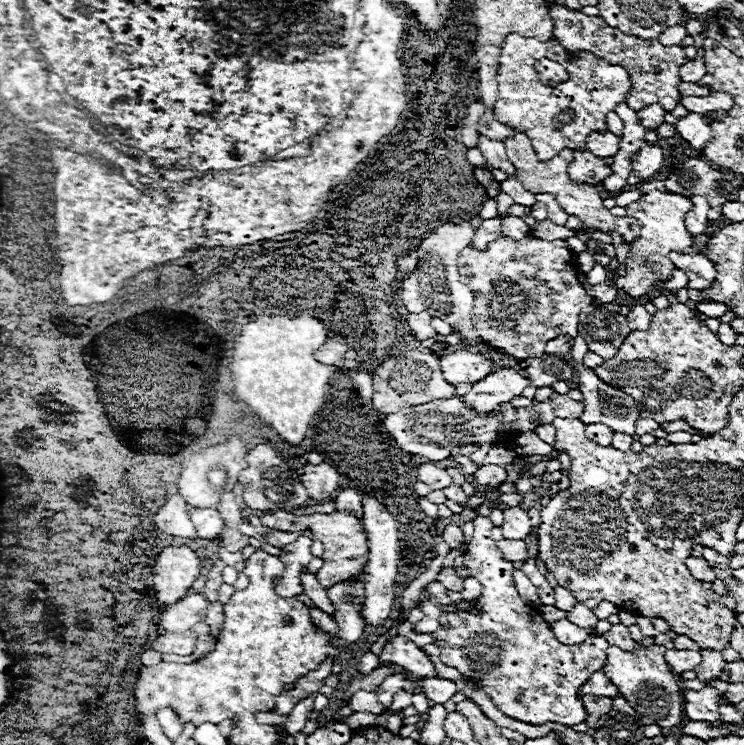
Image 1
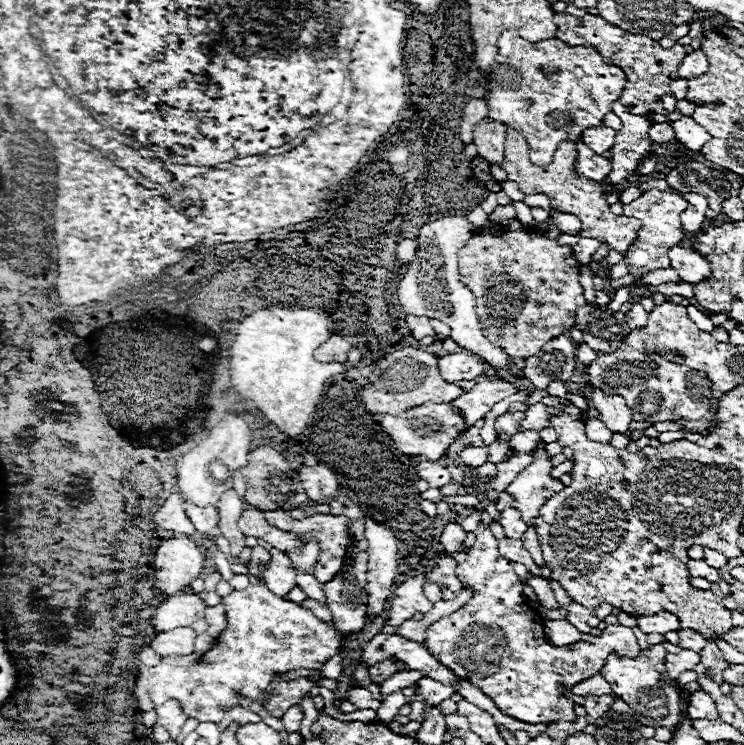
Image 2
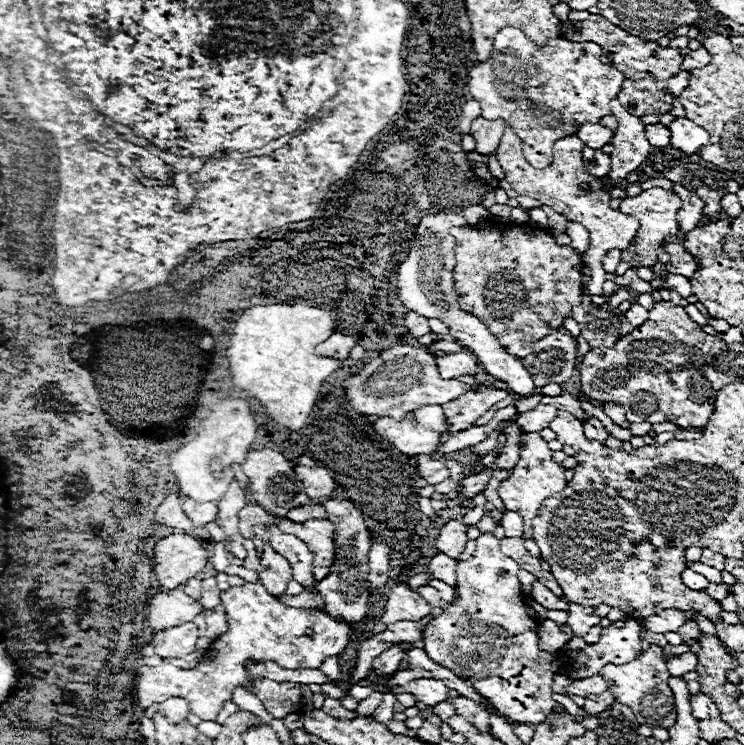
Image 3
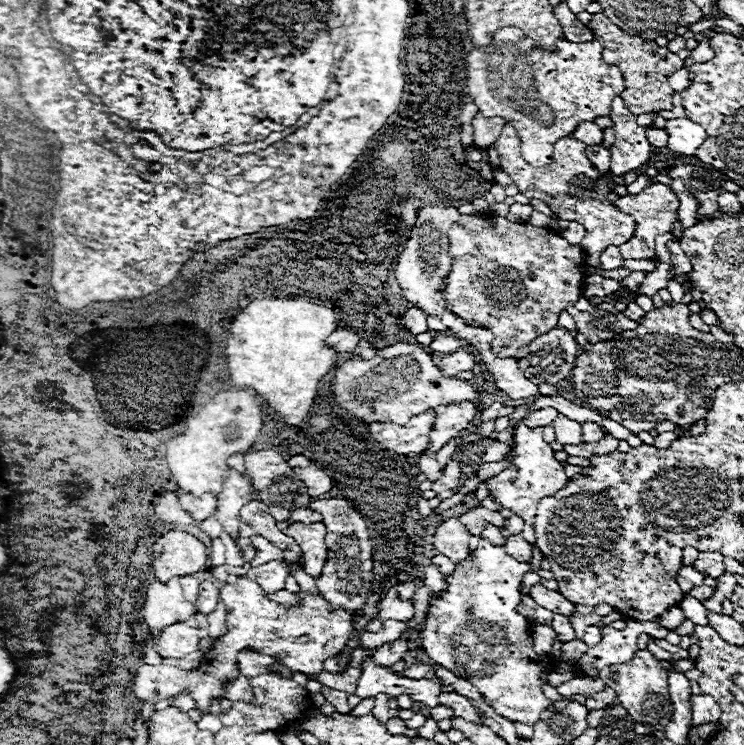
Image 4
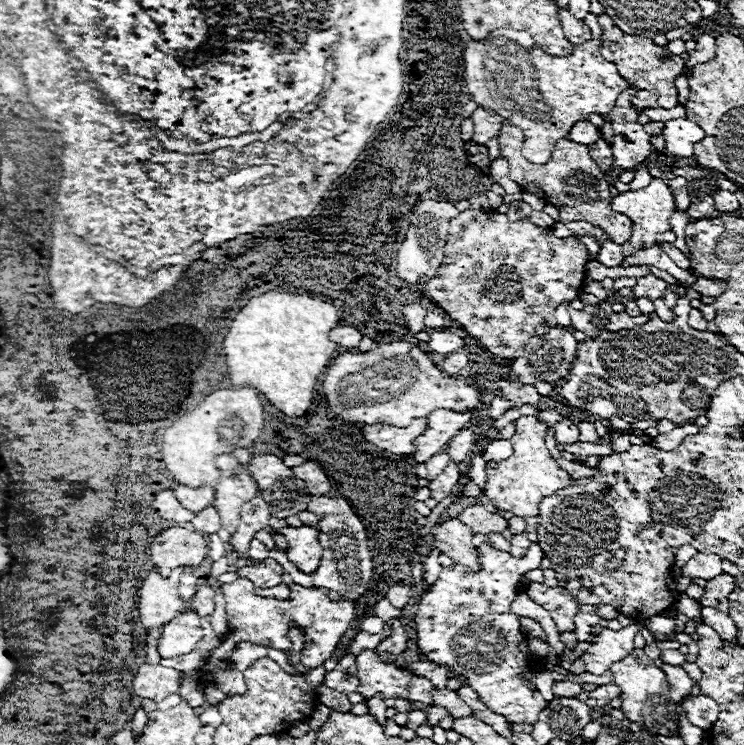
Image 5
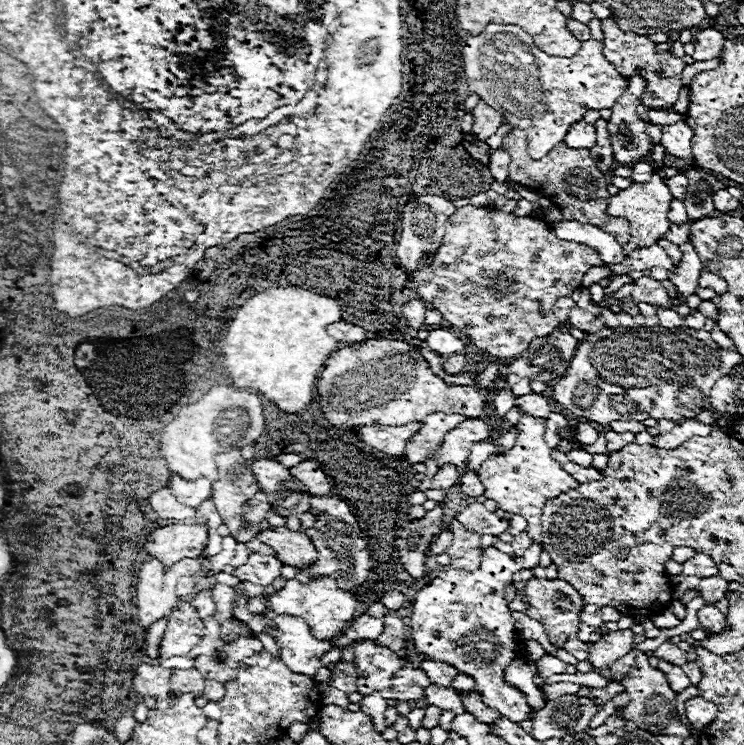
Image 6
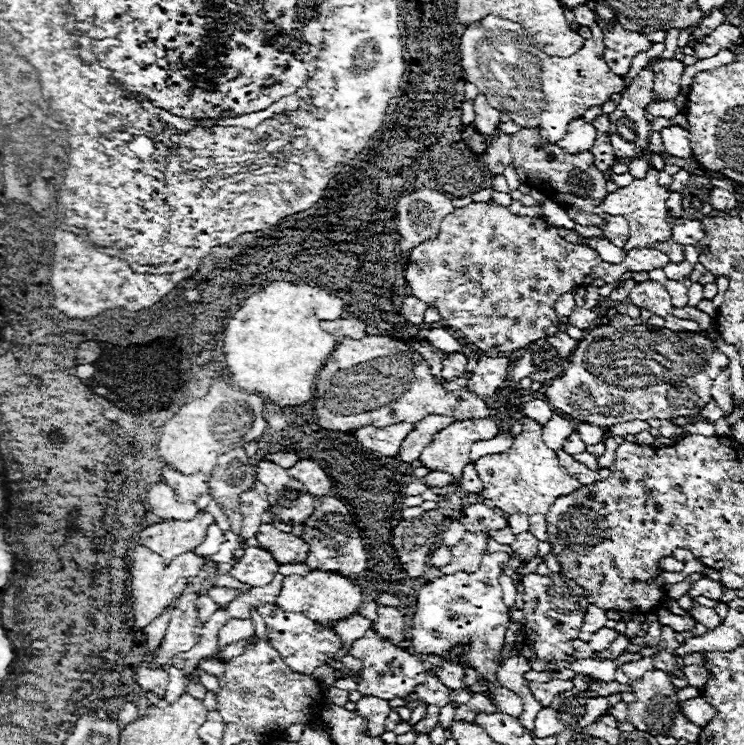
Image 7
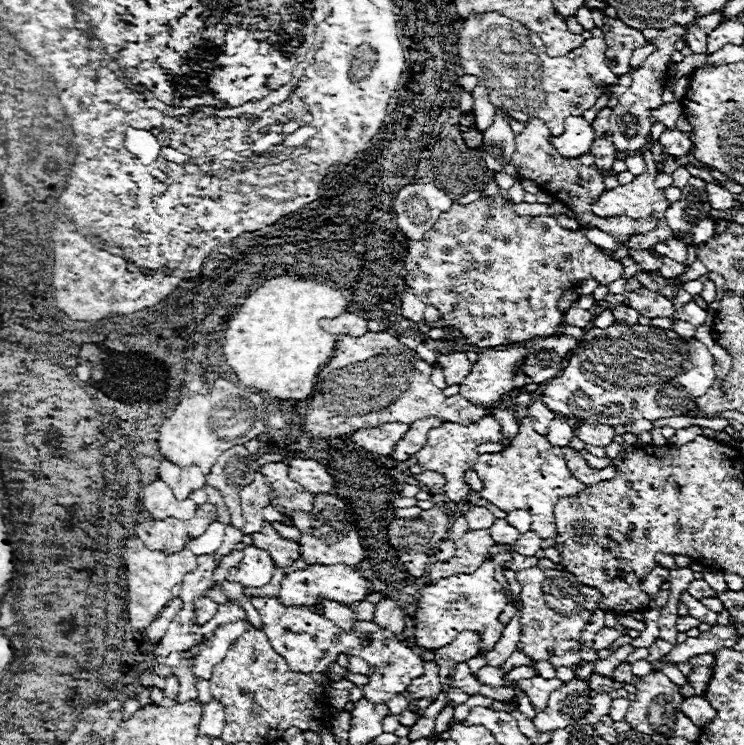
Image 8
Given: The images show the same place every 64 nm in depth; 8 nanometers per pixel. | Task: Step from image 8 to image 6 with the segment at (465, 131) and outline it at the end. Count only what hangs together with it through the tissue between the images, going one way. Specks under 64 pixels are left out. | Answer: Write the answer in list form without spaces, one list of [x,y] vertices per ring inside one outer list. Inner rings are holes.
[[[468,134],[468,136],[464,138],[464,146],[466,146],[466,152],[468,152],[474,160],[482,162],[484,166],[488,164],[490,154],[488,154],[488,144],[486,144],[486,142],[480,142],[480,140],[476,140],[472,134]]]

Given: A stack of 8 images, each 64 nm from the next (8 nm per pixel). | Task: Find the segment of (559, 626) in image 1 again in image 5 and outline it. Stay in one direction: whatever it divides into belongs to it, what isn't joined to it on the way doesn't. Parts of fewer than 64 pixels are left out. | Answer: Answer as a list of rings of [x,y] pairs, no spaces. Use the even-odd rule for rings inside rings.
[[[530,638],[528,640],[528,648],[534,656],[546,656],[548,654],[548,642],[540,640],[540,638]]]

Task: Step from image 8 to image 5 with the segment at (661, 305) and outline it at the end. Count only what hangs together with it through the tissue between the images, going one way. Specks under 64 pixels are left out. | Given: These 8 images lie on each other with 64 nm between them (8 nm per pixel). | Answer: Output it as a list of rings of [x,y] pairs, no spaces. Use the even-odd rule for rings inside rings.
[[[648,274],[638,278],[638,284],[634,286],[634,298],[656,300],[656,298],[662,298],[664,290],[666,290],[666,282],[662,278],[656,278],[654,274]]]

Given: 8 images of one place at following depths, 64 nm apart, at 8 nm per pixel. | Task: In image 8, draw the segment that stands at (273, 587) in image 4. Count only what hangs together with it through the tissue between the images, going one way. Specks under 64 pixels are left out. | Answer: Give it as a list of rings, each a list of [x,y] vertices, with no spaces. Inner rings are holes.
[[[246,546],[242,562],[228,572],[228,580],[240,582],[244,588],[260,588],[272,580],[274,570],[276,566],[266,550]]]

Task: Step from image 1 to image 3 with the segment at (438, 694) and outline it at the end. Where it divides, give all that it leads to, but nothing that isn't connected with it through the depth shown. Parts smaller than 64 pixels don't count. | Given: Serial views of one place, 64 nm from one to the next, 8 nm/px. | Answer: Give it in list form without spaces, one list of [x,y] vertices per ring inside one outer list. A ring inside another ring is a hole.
[[[420,678],[416,682],[410,682],[406,686],[396,686],[390,692],[392,694],[402,694],[402,692],[410,692],[416,696],[418,702],[426,704],[426,706],[436,706],[438,702],[444,702],[448,698],[448,686],[444,686],[440,680],[434,678]]]

